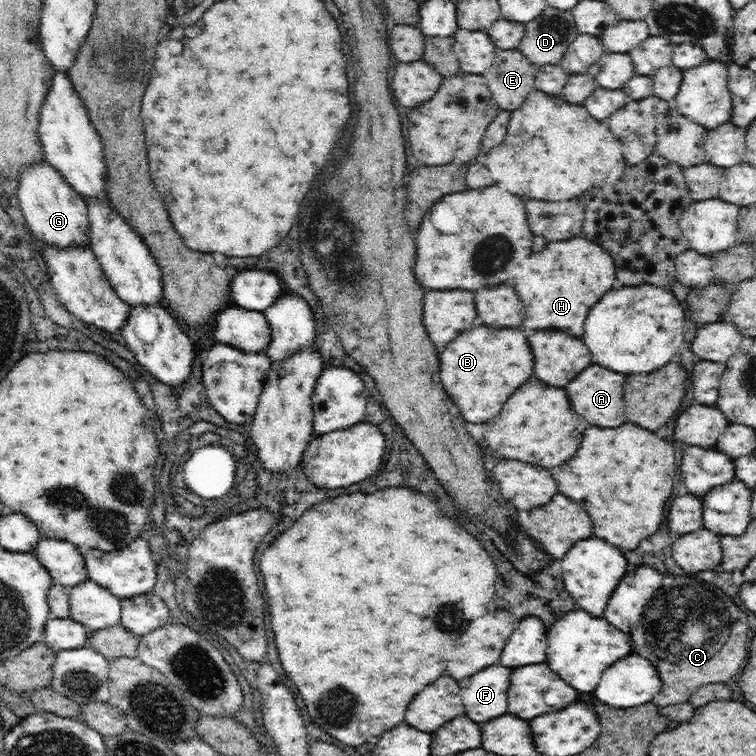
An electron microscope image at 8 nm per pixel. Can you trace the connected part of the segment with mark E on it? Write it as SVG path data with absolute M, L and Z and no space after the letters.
M496 47L495 49L492 66L489 66L488 70L483 72L484 78L487 80L488 88L494 100L499 104L499 108L501 110L516 110L516 108L520 108L520 104L526 100L530 93L537 90L535 74L538 66L530 62L519 48L502 50Z

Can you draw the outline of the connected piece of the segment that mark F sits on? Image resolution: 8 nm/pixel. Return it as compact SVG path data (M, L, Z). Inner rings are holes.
M494 664L460 682L462 684L460 694L466 706L466 714L474 722L488 722L496 716L506 714L510 674L512 674L510 668Z

